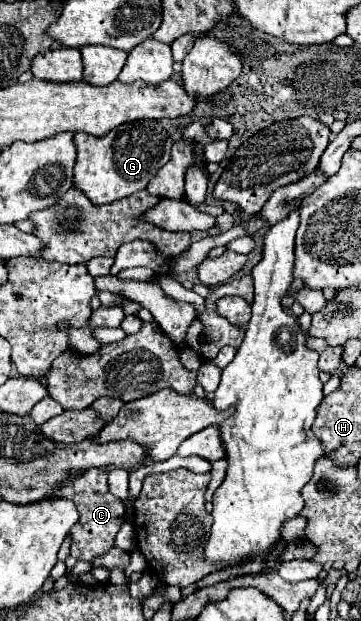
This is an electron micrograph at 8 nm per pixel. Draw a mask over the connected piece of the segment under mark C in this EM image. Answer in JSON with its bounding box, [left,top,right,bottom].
[51,468,125,562]

